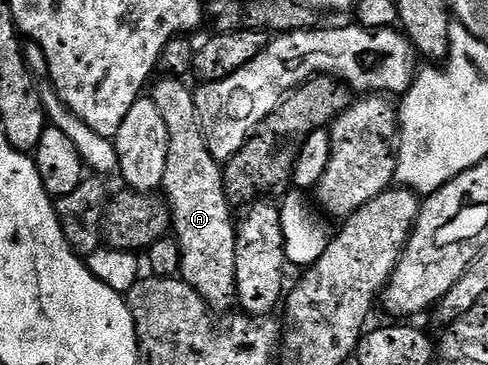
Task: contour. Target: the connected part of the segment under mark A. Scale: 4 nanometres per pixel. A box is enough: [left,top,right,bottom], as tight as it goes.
[150,77,238,310]

